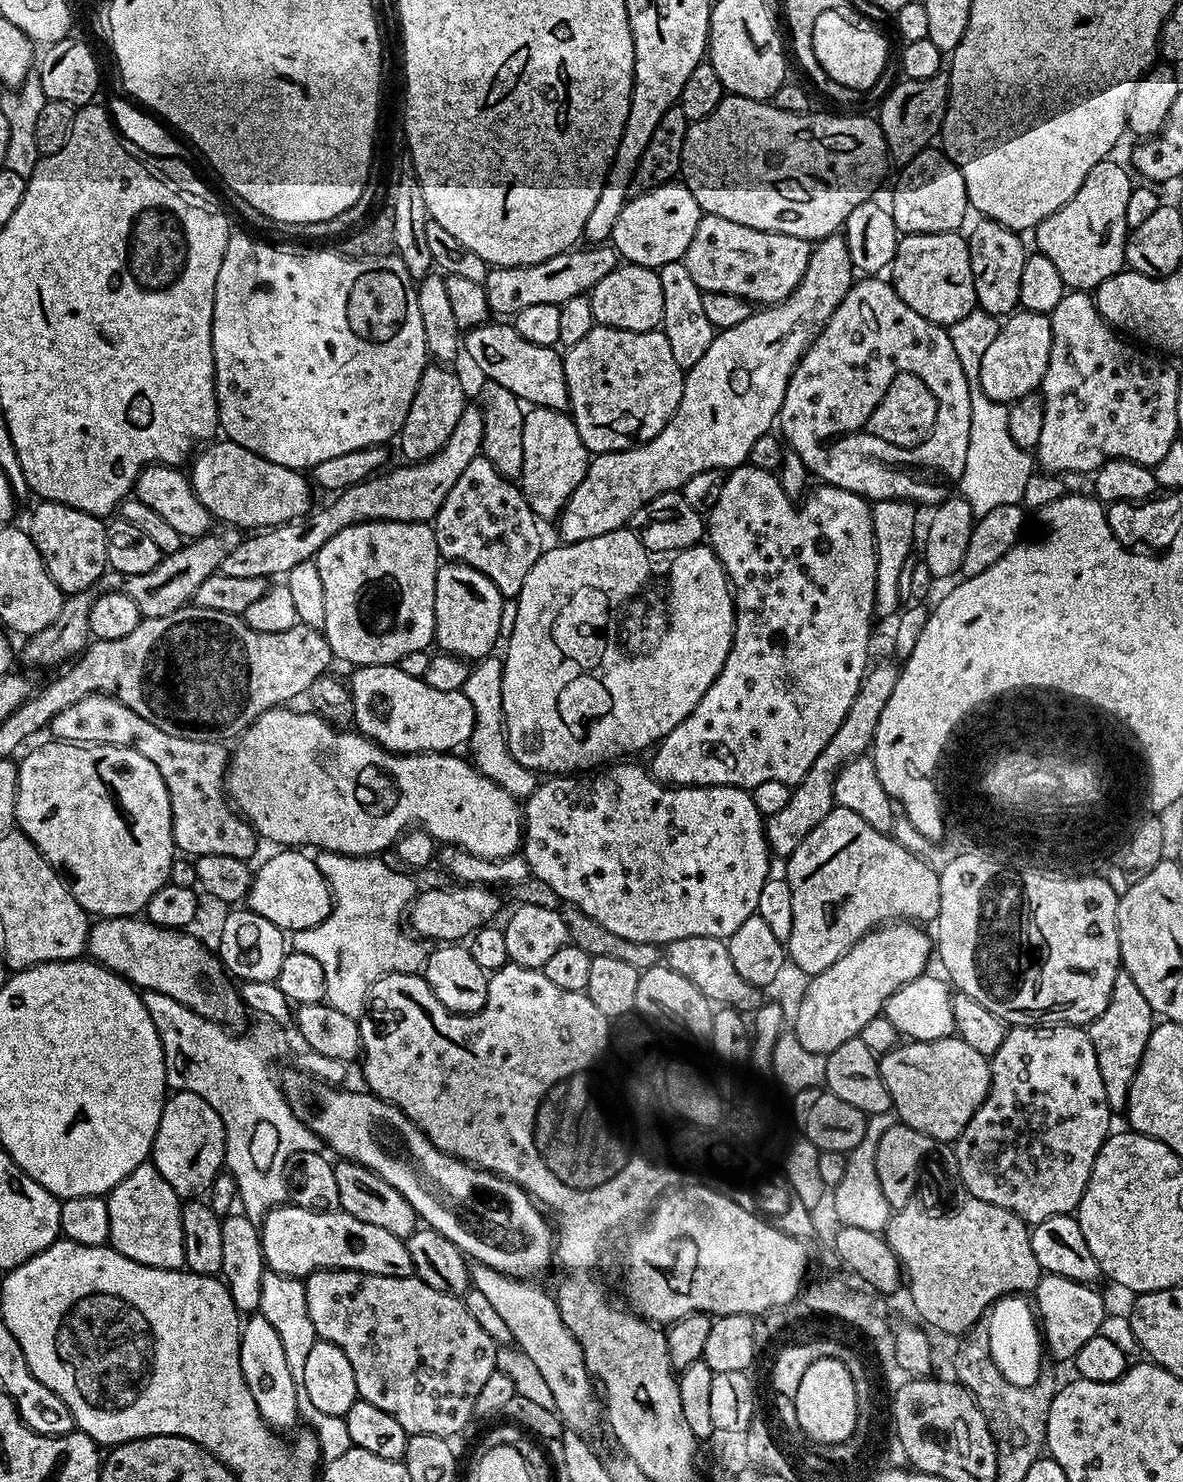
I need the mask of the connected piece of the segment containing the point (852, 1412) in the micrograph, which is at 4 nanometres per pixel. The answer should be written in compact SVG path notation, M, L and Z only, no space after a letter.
M822 1358L814 1362L802 1374L802 1383L795 1396L799 1431L805 1432L817 1445L846 1443L855 1432L858 1422L858 1402L856 1401L854 1378L846 1364L834 1358Z

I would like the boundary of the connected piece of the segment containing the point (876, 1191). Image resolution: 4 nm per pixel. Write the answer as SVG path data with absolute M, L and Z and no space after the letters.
M891 1111L877 1116L868 1116L864 1125L862 1142L858 1142L858 1146L854 1146L851 1152L847 1153L846 1174L831 1193L832 1208L843 1226L858 1226L858 1230L879 1233L883 1233L888 1227L888 1220L894 1209L890 1206L890 1202L886 1202L886 1194L882 1192L882 1182L878 1180L876 1155L878 1142L882 1142L882 1134L890 1130L892 1123L894 1123L894 1116Z

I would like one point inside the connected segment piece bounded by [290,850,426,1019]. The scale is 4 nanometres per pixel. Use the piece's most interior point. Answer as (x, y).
(361, 940)

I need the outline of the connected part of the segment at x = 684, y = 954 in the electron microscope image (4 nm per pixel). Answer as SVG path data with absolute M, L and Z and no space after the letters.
M709 936L678 938L666 945L666 964L678 974L682 974L682 978L690 978L690 982L694 982L694 986L698 986L698 990L702 990L702 994L710 1002L741 1010L757 1007L757 989L746 978L742 978L742 974L738 974L734 961L730 959L727 943L723 940Z

